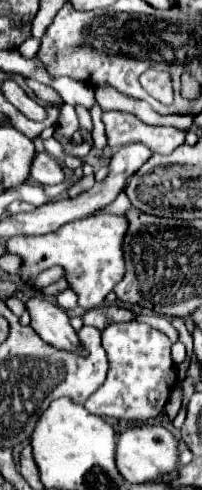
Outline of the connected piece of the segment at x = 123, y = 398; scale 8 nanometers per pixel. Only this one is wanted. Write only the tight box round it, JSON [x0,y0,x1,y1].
[84,322,176,420]

